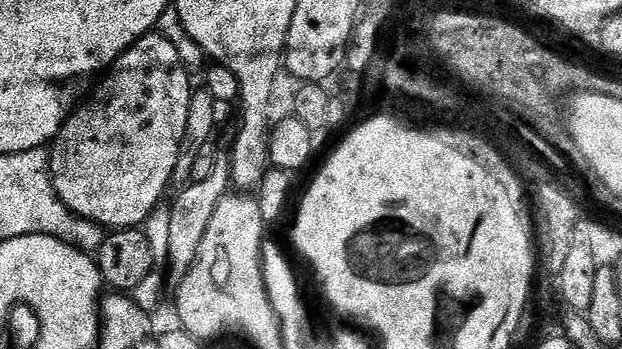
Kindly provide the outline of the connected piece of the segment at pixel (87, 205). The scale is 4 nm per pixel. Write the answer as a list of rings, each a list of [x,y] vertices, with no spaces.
[[[154,31],[137,40],[108,72],[100,78],[100,81],[102,80],[101,86],[97,90],[94,88],[74,108],[65,124],[61,126],[61,130],[57,132],[57,136],[51,142],[51,148],[49,149],[49,174],[59,199],[76,217],[94,221],[96,225],[100,225],[109,231],[131,229],[143,226],[153,211],[162,204],[160,203],[161,196],[164,195],[165,188],[170,188],[173,172],[175,171],[175,163],[179,159],[179,147],[183,143],[183,135],[187,131],[187,107],[191,107],[191,99],[195,92],[194,86],[189,86],[189,76],[191,76],[190,70],[179,59],[177,48],[169,40],[161,36],[160,32]]]

